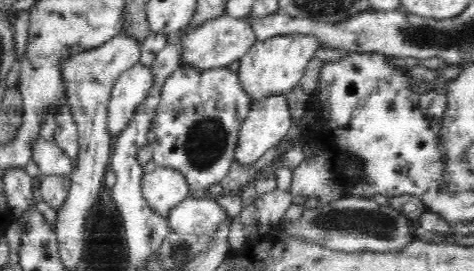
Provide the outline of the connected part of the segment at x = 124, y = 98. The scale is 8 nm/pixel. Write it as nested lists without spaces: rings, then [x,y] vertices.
[[[141,62],[119,75],[108,105],[108,130],[115,139],[133,124],[142,105],[154,97],[158,81],[156,70]]]

